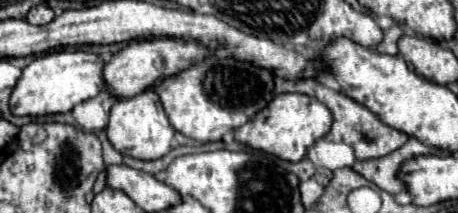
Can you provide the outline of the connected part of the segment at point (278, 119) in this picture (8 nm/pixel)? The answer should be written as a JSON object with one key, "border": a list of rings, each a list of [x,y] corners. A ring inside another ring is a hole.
{"border":[[[278,94],[256,120],[250,120],[244,124],[244,128],[238,128],[234,132],[236,140],[268,154],[274,154],[288,162],[298,162],[306,158],[306,152],[310,146],[316,144],[316,140],[324,138],[332,128],[332,114],[326,104],[318,102],[312,96],[306,94]]]}

